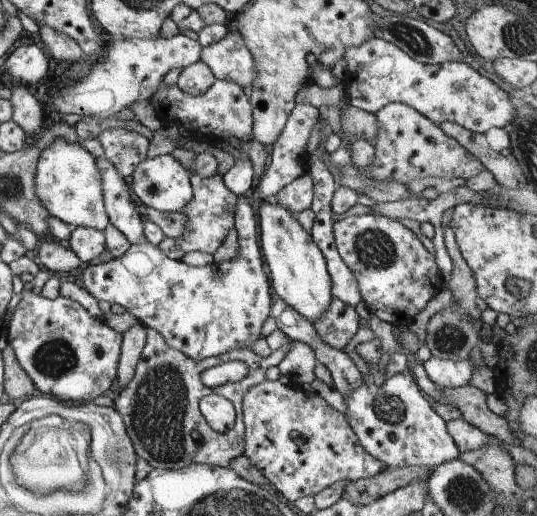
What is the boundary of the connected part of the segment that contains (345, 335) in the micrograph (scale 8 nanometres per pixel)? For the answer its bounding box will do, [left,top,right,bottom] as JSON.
[312,298,364,350]

